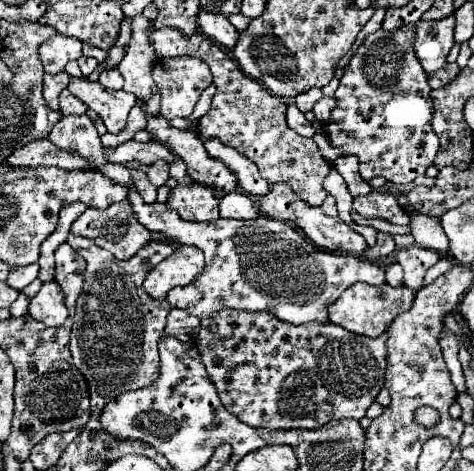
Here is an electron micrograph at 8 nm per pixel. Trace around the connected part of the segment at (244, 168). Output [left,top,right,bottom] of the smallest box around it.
[203,138,271,196]

